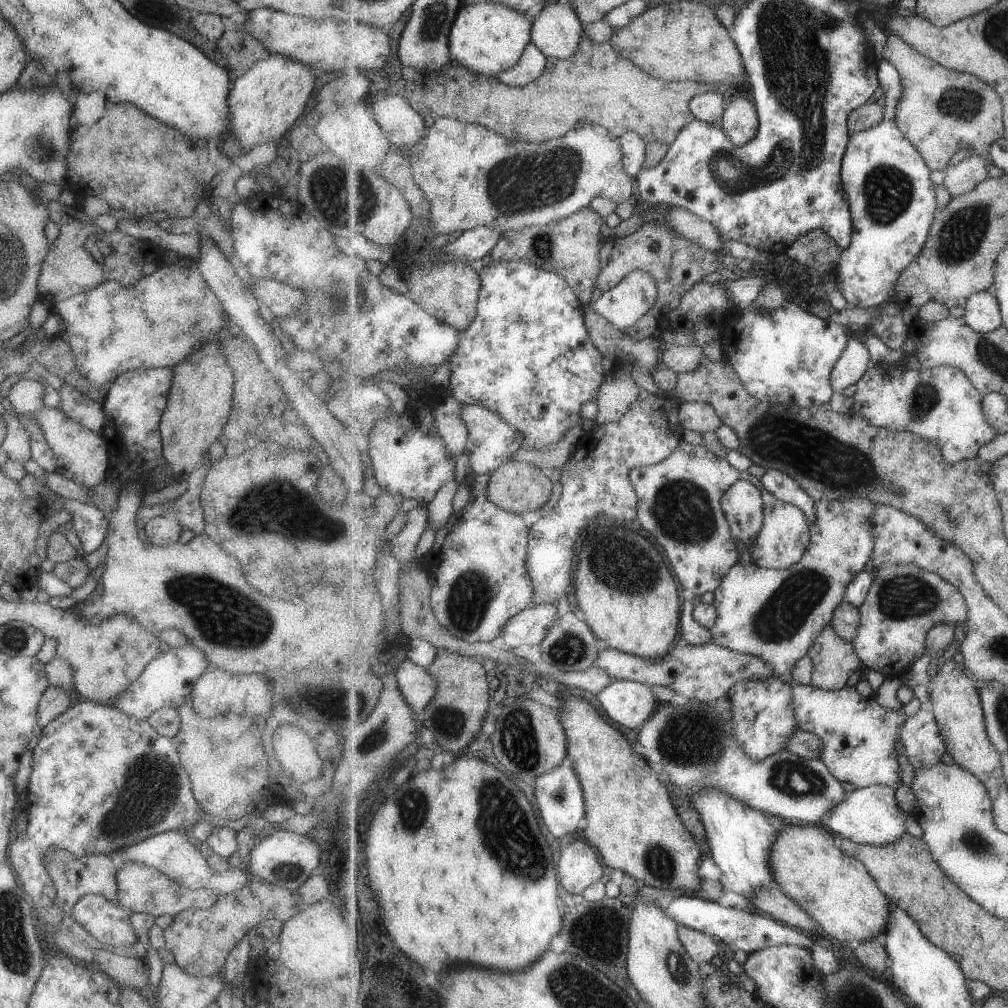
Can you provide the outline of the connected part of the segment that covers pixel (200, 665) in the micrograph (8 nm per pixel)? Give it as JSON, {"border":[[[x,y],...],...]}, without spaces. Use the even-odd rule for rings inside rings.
{"border":[[[189,643],[181,648],[169,647],[167,652],[160,652],[159,656],[150,660],[143,672],[127,686],[125,692],[110,704],[119,712],[137,720],[146,720],[152,712],[163,707],[178,709],[180,706],[190,704],[193,684],[207,669],[203,654]]]}

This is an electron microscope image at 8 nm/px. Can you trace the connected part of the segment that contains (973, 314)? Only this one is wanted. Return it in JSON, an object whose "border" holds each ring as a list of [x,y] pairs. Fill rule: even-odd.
{"border":[[[988,290],[972,294],[964,307],[969,326],[977,332],[987,334],[1004,325],[999,299]]]}

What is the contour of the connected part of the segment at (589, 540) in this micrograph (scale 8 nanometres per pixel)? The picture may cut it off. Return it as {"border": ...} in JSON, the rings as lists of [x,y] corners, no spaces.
{"border":[[[617,523],[619,526],[609,526],[609,528],[591,528],[591,530],[587,530],[587,537],[583,537],[580,539],[581,544],[583,544],[583,554],[581,554],[581,566],[577,566],[576,563],[576,572],[574,573],[575,580],[575,597],[577,600],[578,607],[584,614],[585,621],[590,625],[590,627],[594,630],[594,633],[598,636],[598,638],[603,643],[607,643],[611,649],[621,650],[621,652],[625,652],[627,654],[635,654],[635,656],[639,656],[641,658],[647,658],[647,660],[661,660],[661,658],[665,658],[667,654],[669,654],[671,650],[671,646],[673,646],[673,642],[677,640],[677,634],[679,634],[679,624],[681,624],[682,618],[682,599],[680,598],[681,588],[679,587],[678,581],[674,576],[674,571],[665,553],[663,550],[657,550],[657,546],[653,544],[653,542],[649,542],[649,540],[643,538],[643,536],[637,534],[634,530],[631,530],[628,525],[623,526],[623,524]]]}

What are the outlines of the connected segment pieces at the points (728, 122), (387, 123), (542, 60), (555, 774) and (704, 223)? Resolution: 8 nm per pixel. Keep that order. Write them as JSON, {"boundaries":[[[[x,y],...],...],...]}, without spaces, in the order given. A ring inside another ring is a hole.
{"boundaries":[[[[737,97],[727,106],[722,128],[735,146],[743,146],[755,138],[760,128],[758,106],[749,97]]],[[[377,94],[369,99],[373,114],[394,146],[413,148],[426,137],[423,115],[399,95]]],[[[533,41],[527,45],[521,60],[505,72],[500,73],[498,80],[507,86],[523,87],[537,80],[539,75],[545,70],[549,57]]],[[[565,757],[565,762],[559,768],[555,768],[555,770],[536,778],[532,786],[541,819],[549,832],[553,832],[557,838],[563,838],[567,834],[574,836],[581,831],[587,816],[587,807],[585,806],[583,784],[579,780],[579,774],[577,774],[571,758]]],[[[671,207],[668,217],[669,225],[677,234],[689,239],[705,250],[723,250],[722,236],[712,222],[701,218],[691,210],[681,207]]]]}

